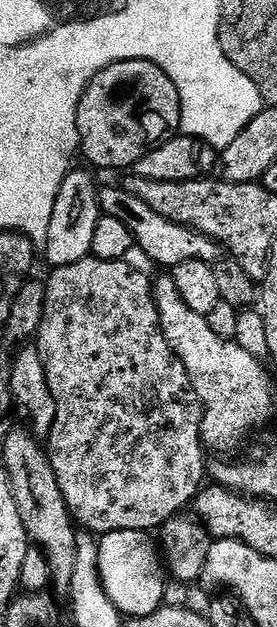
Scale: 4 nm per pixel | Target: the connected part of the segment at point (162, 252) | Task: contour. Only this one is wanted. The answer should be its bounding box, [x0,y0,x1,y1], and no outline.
[99,188,222,267]

